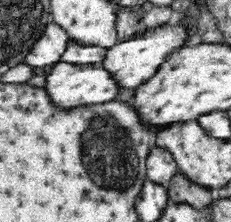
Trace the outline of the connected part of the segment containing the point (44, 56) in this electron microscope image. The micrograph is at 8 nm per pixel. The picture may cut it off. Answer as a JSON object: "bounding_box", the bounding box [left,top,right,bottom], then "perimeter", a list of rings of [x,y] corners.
{"bounding_box":[21,23,69,69],"perimeter":[[[47,23],[39,39],[29,47],[21,64],[33,69],[36,67],[48,69],[54,63],[61,61],[69,40],[67,33],[59,25]]]}

